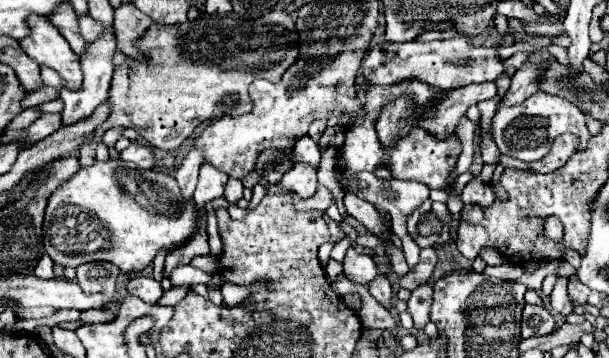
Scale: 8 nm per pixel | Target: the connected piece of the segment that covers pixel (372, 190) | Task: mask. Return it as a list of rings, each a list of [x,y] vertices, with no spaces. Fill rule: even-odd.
[[[336,172],[336,178],[338,178],[338,182],[342,184],[342,188],[346,192],[354,192],[358,198],[370,202],[374,208],[384,210],[390,216],[392,232],[402,241],[403,252],[409,268],[414,268],[419,262],[420,248],[416,245],[410,234],[408,234],[406,224],[408,216],[420,206],[420,202],[424,202],[428,198],[430,190],[424,184],[420,184],[420,182],[404,182],[404,180],[394,180],[394,178],[384,180],[384,178],[378,178],[372,172],[360,172],[360,176],[354,176],[354,178],[344,176],[344,172]]]

